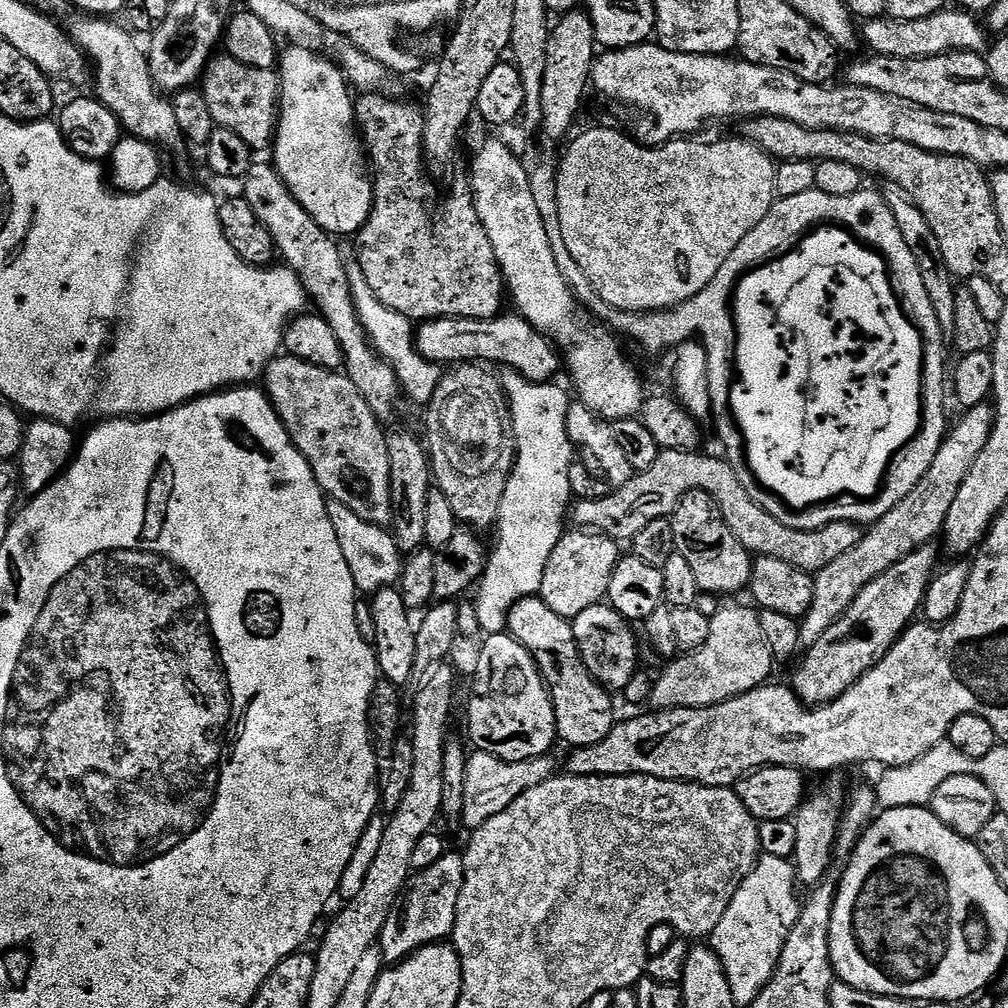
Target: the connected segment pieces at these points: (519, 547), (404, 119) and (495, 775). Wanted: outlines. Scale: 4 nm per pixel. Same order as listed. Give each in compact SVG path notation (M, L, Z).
M505 371L502 379L512 409L512 429L516 435L516 465L512 467L512 473L506 482L506 494L502 494L498 521L500 537L496 540L496 549L491 549L488 565L484 567L484 574L478 581L480 597L474 600L480 630L484 634L503 633L507 629L508 615L513 606L520 600L539 593L546 562L550 562L554 546L558 546L566 531L564 516L566 520L570 512L570 501L573 499L570 466L574 463L574 445L566 430L570 397L556 382L528 380L519 372Z
M368 90L363 93L364 96L355 101L356 109L355 123L366 141L367 151L370 153L370 175L372 178L372 209L366 222L360 227L358 241L360 240L360 268L364 271L364 280L368 283L371 295L378 302L382 302L388 308L395 312L401 312L413 322L423 322L434 320L437 316L465 316L468 320L490 320L494 316L501 315L500 308L506 304L506 285L504 276L500 272L500 264L494 254L494 246L490 244L490 238L478 214L476 213L476 202L467 183L456 184L452 188L452 193L437 206L432 212L432 195L435 194L436 188L430 181L424 177L424 164L426 165L426 155L424 152L424 122L425 113L416 104L411 104L408 100L391 100L388 96L383 96L380 90Z
M473 751L468 758L466 786L464 787L467 819L483 822L494 818L494 814L502 814L502 810L506 810L506 806L513 804L526 790L538 786L544 780L551 780L557 771L552 759L551 755L547 755L535 756L532 760L522 762L510 762L489 752Z

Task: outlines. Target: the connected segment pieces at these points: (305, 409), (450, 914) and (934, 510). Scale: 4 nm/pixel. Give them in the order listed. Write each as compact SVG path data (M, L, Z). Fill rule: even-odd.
M280 354L264 369L262 387L325 493L345 496L357 509L368 508L367 519L374 524L391 521L390 436L350 377L340 370Z
M453 850L446 851L438 862L413 875L390 918L386 918L386 926L382 926L378 945L389 965L395 966L418 949L439 944L451 937L458 918L458 894L462 894L463 881L464 857Z
M985 402L967 409L960 421L947 429L938 454L934 454L934 462L930 462L930 470L922 474L922 482L887 512L884 517L871 525L861 535L858 546L854 550L846 550L842 558L834 558L830 566L815 573L812 589L814 598L810 610L800 620L800 642L807 646L818 642L830 626L842 618L842 614L858 598L858 594L878 574L897 563L906 554L921 548L923 544L935 541L944 531L946 514L950 514L950 506L954 506L954 498L958 498L958 490L962 490L962 482L966 474L970 474L970 466L974 466L974 458L982 454L982 446L990 438L990 430L996 417L995 407Z

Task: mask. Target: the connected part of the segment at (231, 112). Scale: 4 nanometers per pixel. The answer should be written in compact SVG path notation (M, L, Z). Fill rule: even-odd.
M229 54L217 55L209 60L202 77L204 100L212 115L213 125L234 130L247 144L259 146L273 139L280 119L280 77L271 68L260 69L246 65Z

